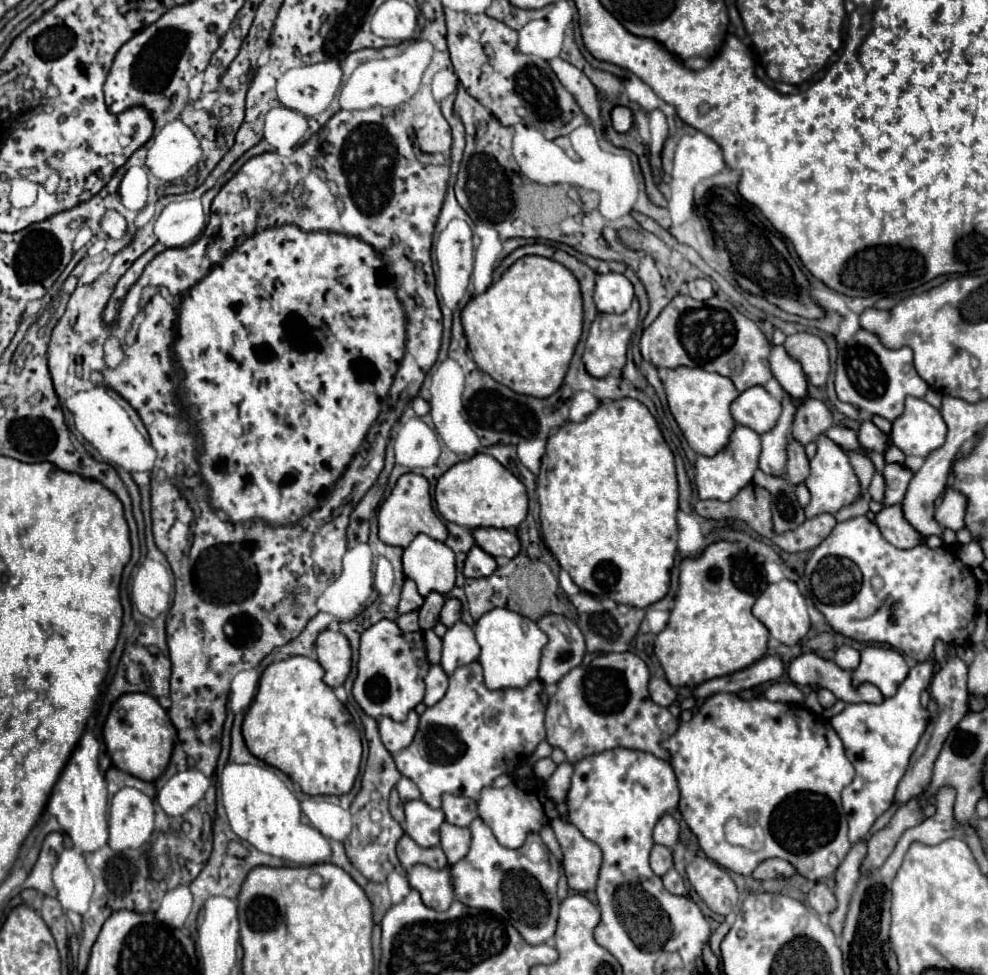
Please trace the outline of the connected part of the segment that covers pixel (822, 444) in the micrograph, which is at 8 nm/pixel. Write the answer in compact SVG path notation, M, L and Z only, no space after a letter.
M821 435L817 439L817 455L811 459L811 475L805 481L809 493L811 493L811 501L805 507L805 517L813 519L821 513L831 513L835 515L839 509L855 503L861 495L861 483L857 479L857 475L853 473L853 467L849 463L849 457L845 455L845 451L833 443L829 437Z

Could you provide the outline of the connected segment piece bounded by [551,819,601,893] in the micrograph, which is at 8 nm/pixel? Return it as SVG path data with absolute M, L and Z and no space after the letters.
M553 819L551 827L565 855L563 865L569 887L579 893L593 891L601 869L601 849L593 841L585 839L567 819Z

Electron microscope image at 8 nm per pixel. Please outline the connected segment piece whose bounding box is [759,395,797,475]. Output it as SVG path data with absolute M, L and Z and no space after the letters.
M789 395L781 397L783 413L777 421L777 425L761 435L763 451L759 459L759 467L767 475L785 475L785 463L787 463L787 443L791 439L791 425L795 419L795 403L791 401Z

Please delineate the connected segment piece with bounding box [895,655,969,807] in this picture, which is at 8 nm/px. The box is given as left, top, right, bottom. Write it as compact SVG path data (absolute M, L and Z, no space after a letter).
M951 655L947 659L947 663L941 665L941 669L935 673L935 677L933 677L933 681L929 685L929 693L937 701L939 711L931 719L931 723L927 725L927 729L925 729L925 733L923 733L923 737L921 737L915 753L911 755L907 773L899 781L899 787L897 787L897 793L895 793L897 807L901 807L907 801L919 797L929 787L931 775L933 775L933 763L935 763L935 759L937 759L937 755L939 755L939 751L941 751L941 747L943 747L949 731L967 715L967 697L969 697L969 689L967 689L967 665L959 657Z

